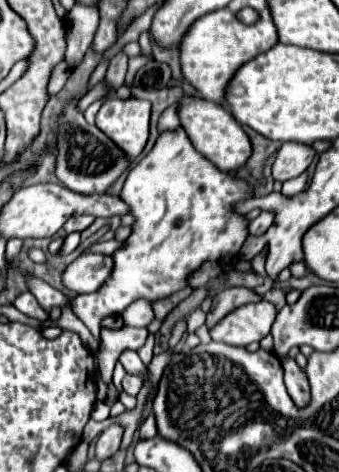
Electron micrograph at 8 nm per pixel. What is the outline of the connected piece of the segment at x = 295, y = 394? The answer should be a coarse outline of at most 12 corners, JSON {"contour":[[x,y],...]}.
{"contour":[[290,358],[282,360],[284,382],[298,408],[310,404],[306,374]]}

